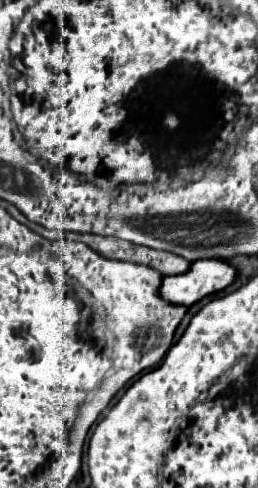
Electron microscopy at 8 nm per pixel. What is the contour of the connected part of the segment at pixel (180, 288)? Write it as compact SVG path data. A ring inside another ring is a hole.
M200 259L192 263L192 269L184 275L164 277L160 293L168 303L194 305L196 301L218 293L232 285L236 279L236 267L222 259Z

